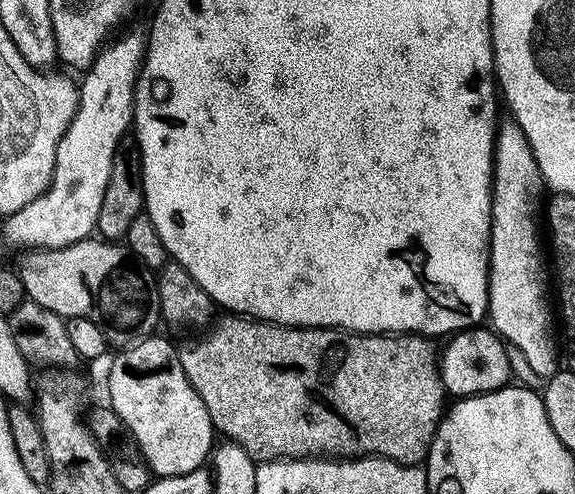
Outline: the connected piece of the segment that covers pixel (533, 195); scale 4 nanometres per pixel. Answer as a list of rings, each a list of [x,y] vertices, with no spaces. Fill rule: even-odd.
[[[514,122],[500,123],[499,131],[495,133],[495,166],[492,169],[490,286],[487,316],[492,329],[510,347],[515,346],[523,354],[530,370],[541,380],[548,380],[559,371],[559,365],[551,336],[551,320],[541,272],[541,250],[537,238],[537,214],[539,212],[540,215],[543,206],[540,198],[542,192],[545,192],[543,175],[525,134]]]

